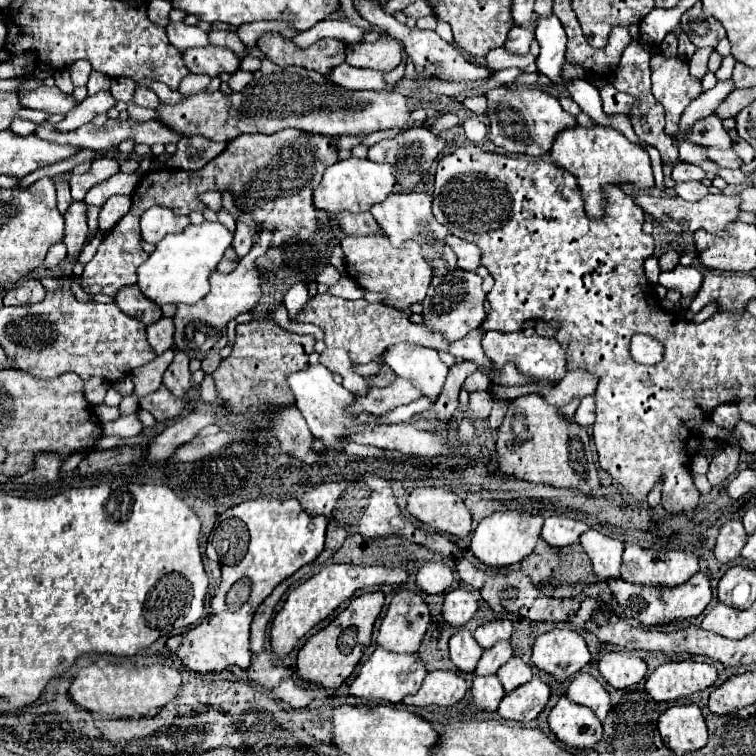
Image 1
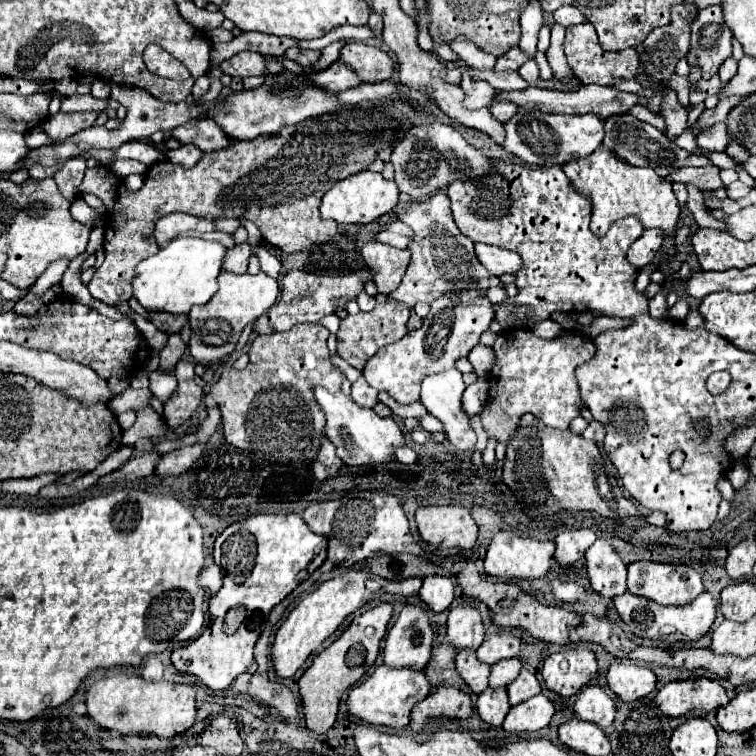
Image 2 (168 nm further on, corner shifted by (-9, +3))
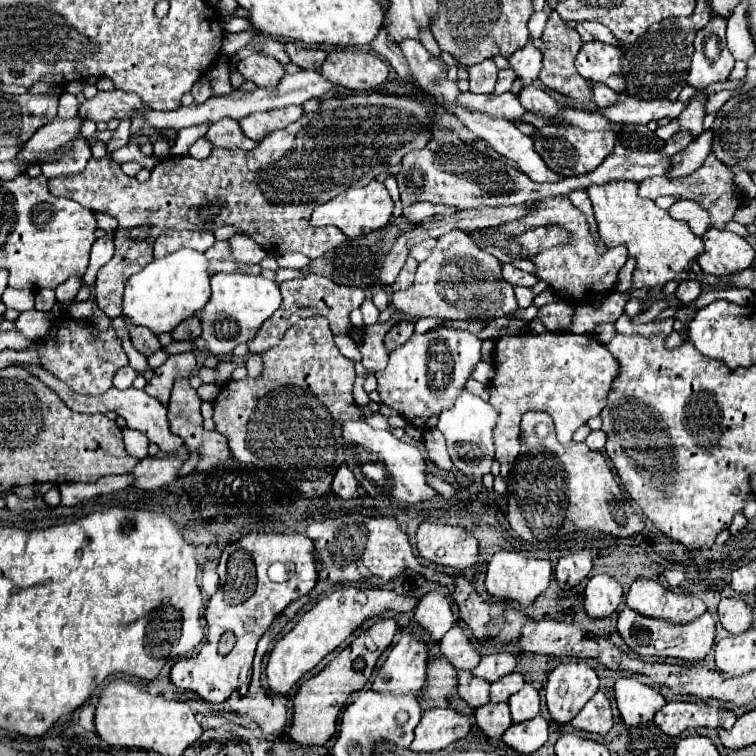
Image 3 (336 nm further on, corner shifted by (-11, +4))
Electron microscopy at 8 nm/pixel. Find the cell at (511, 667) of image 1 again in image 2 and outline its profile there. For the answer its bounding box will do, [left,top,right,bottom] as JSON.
[507,669,541,707]

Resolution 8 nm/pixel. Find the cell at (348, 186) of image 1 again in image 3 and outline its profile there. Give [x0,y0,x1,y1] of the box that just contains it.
[311,180,395,238]

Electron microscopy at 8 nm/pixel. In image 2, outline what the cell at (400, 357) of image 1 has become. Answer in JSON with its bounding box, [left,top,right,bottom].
[421,369,477,453]

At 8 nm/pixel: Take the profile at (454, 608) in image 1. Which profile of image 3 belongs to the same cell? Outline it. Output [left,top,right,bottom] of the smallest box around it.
[439,626,481,670]

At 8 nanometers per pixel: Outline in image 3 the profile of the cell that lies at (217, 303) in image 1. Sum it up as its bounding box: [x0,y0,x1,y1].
[195,272,281,356]

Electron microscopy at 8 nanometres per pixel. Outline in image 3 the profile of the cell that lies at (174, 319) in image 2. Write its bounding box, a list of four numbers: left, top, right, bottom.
[171,316,201,340]

